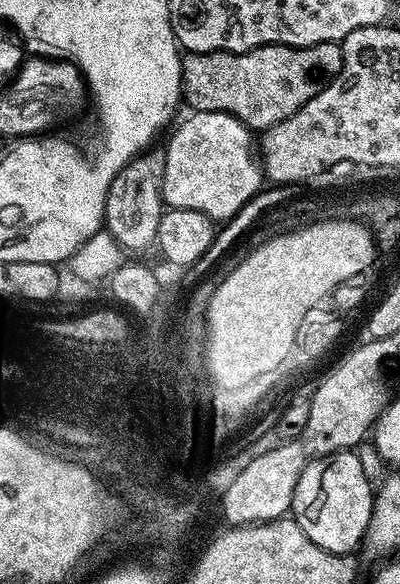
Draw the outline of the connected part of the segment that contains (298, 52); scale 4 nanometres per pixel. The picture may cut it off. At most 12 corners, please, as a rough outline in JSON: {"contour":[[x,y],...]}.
{"contour":[[340,43],[191,52],[181,94],[250,130],[337,77]]}

